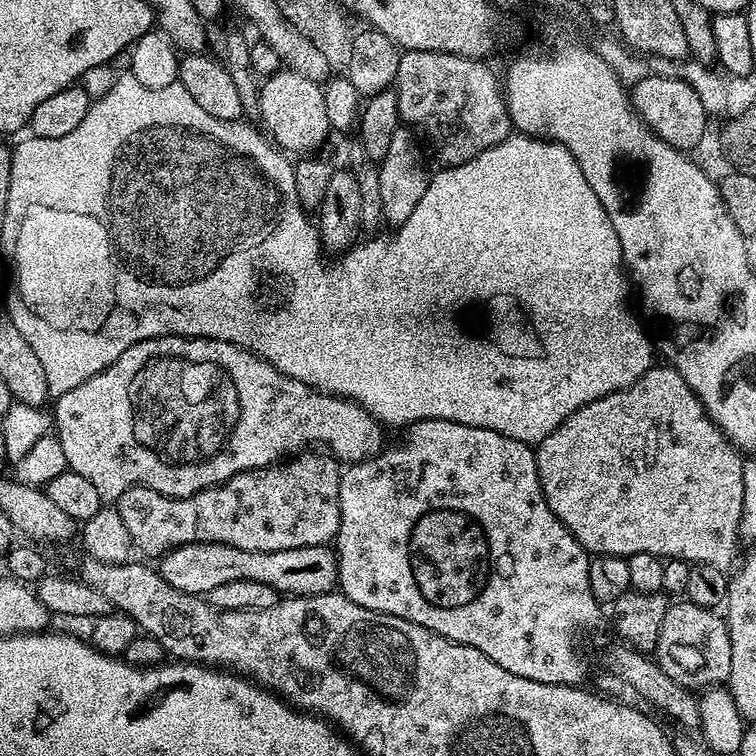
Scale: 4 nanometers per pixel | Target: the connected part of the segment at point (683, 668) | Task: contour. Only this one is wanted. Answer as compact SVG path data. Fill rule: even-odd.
M685 598L680 602L681 604L669 603L665 617L662 619L654 651L656 664L667 678L673 679L684 688L703 690L711 686L723 685L730 674L730 646L732 645L727 619L719 611L694 605Z

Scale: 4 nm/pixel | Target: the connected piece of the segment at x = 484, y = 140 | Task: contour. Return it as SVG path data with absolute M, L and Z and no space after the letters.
M426 50L401 55L394 83L398 114L405 125L428 139L437 165L453 168L470 162L513 131L501 81L484 63L480 58Z

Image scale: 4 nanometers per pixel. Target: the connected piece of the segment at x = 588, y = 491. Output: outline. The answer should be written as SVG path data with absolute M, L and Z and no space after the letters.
M671 366L663 367L650 367L646 374L642 374L642 378L638 378L638 382L574 410L546 439L535 445L538 478L550 510L566 526L566 530L570 530L573 538L589 554L595 554L597 557L627 558L634 554L654 554L661 558L680 560L680 484L692 484L692 500L743 500L745 457L727 440L724 431L711 420L694 390L686 386L682 374L678 374L678 370Z

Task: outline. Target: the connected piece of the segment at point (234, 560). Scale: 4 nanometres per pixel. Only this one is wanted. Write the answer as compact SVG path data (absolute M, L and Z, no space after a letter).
M183 544L171 548L158 560L158 571L174 590L182 590L191 596L207 597L210 590L217 586L226 586L226 582L262 582L262 586L270 586L278 594L294 596L323 596L337 587L336 553L331 547L319 544L318 546L302 546L290 550L267 552L266 550L238 550L238 546L229 544Z

